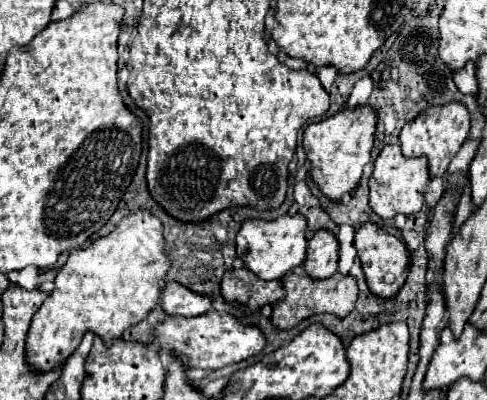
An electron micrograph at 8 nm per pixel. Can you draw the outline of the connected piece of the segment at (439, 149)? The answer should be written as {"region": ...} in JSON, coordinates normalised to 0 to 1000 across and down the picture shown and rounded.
{"region":[[[918,258],[918,263],[889,263],[877,268],[869,283],[860,283],[860,293],[852,293],[852,303],[840,303],[823,333],[823,373],[828,388],[836,393],[860,393],[873,388],[881,403],[881,433],[885,443],[893,438],[910,438],[926,408],[926,398],[938,388],[938,378],[947,373],[951,353],[963,338],[963,278],[955,263],[947,258]]]}

